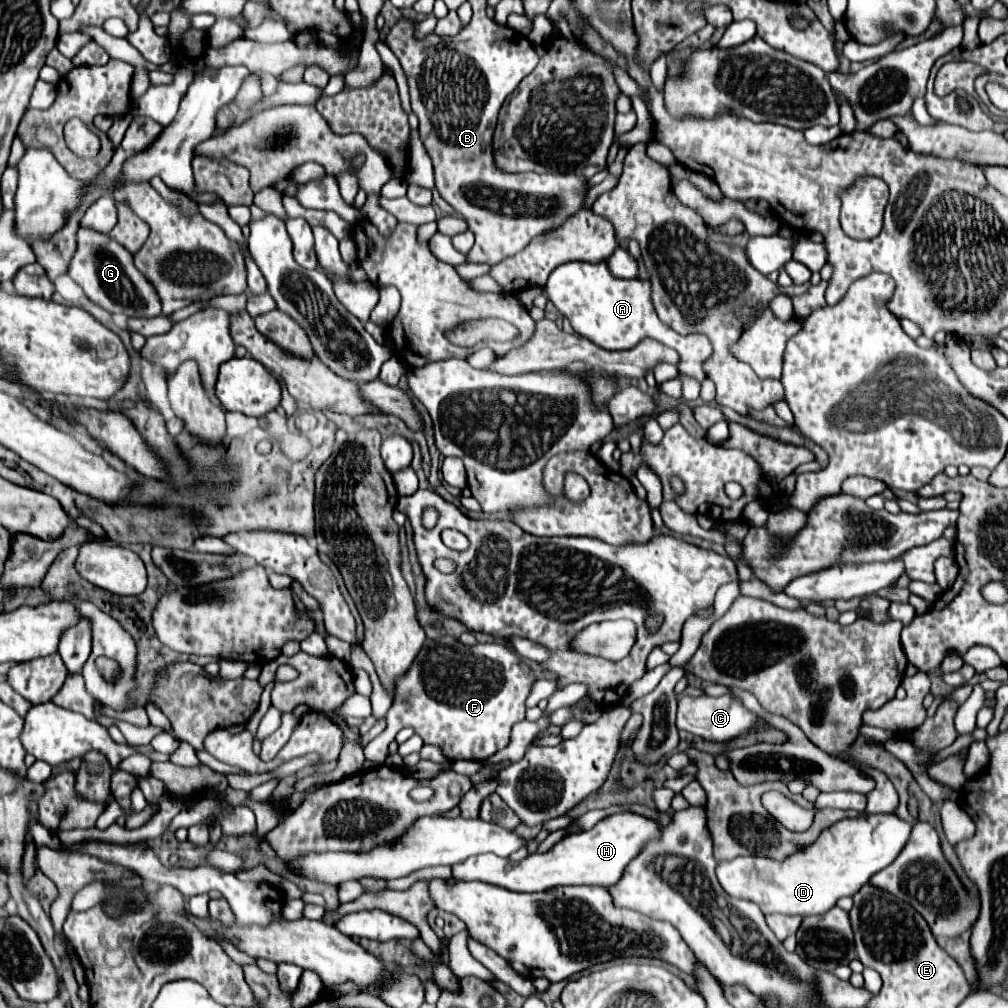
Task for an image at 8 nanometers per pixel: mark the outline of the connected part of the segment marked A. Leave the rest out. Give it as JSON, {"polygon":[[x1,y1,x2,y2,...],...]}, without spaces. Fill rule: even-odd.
{"polygon":[[571,261,565,265,559,265,553,269,553,273,547,279,547,295,553,301,553,305,569,319,575,333,581,337,593,341,595,345,601,345,603,349,619,351,619,349,631,349,637,345,643,337,653,337,661,341,667,347,673,347,679,357,679,373,687,377,705,379,705,373,701,369,703,361,711,355,711,343,703,335,679,335,673,329,669,329,661,319,657,317,653,309,653,301,649,297,649,281,639,279,617,279,609,273,607,261,603,263,587,263,587,261]]}

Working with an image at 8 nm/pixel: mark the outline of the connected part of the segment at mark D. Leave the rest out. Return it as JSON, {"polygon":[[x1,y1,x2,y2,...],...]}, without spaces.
{"polygon":[[861,815,823,829,811,847,785,857,785,861,757,855,723,861,717,865,717,879,731,897,757,903,765,915,823,915,835,907,837,899,855,895,869,877,891,865,909,833,911,825,897,815]]}

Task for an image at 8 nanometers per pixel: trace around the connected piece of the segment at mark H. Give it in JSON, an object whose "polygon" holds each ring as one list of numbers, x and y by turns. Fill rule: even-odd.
{"polygon":[[615,813,601,819,593,829,563,837,545,853,531,853,523,861,513,863,497,855,477,855,451,865,453,879,483,881,503,889,533,893,547,891,559,885,601,885,609,887,621,879,629,861,643,849,643,843,659,835,659,823,635,813]]}

